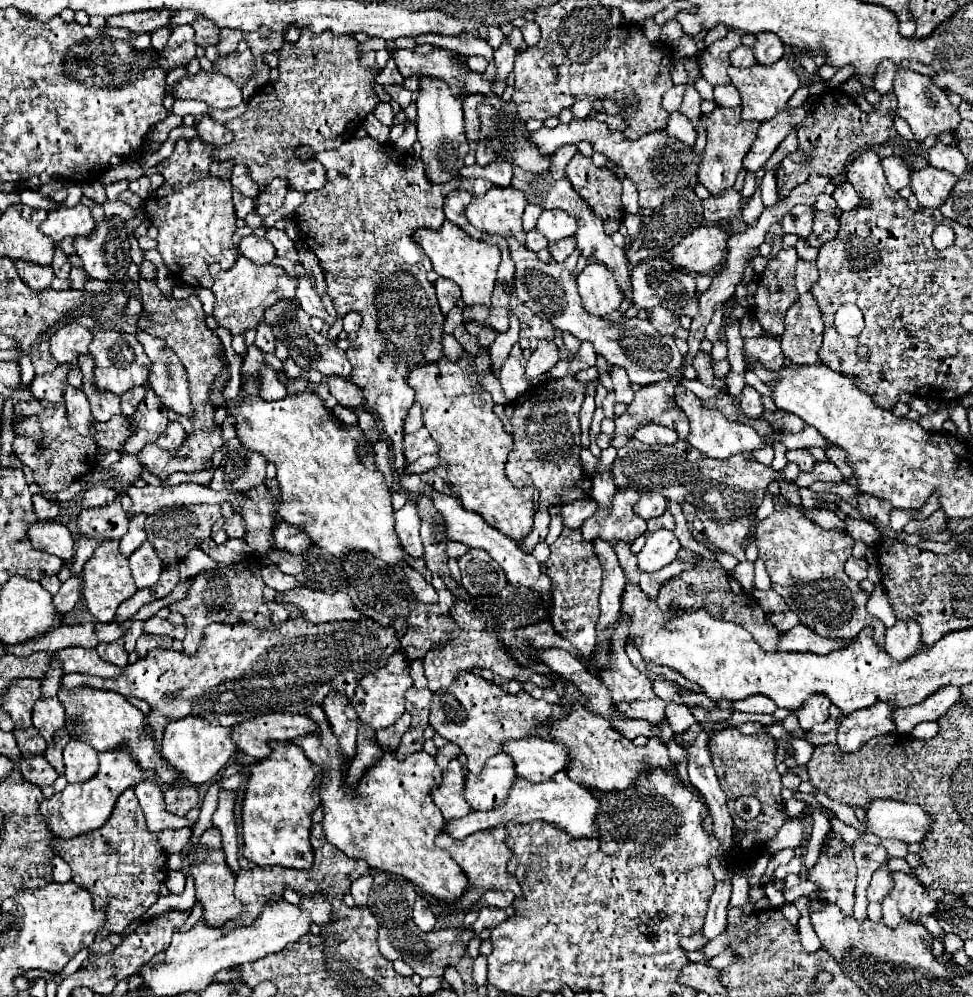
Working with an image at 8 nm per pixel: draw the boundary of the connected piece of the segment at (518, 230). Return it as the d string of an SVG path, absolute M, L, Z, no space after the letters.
M494 185L484 195L472 199L466 207L466 219L488 233L498 233L502 237L516 237L524 241L526 233L522 231L522 213L526 207L526 197L514 187Z

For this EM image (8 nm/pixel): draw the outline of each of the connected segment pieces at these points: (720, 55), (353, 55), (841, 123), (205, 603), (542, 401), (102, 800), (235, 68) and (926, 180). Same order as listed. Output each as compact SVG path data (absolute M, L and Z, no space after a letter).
M734 29L728 31L728 35L720 41L714 41L712 45L708 45L704 51L700 51L698 63L700 63L700 71L702 77L708 79L712 85L726 85L730 83L730 77L726 73L726 69L730 67L730 51L740 43L742 35Z
M302 31L296 43L284 43L276 51L278 79L268 81L248 99L244 115L224 123L234 139L230 145L214 149L214 161L244 163L260 187L280 177L290 183L288 189L314 191L314 175L324 179L324 167L316 161L300 161L294 155L298 145L308 145L312 153L340 147L354 137L354 131L378 105L372 89L374 71L360 67L356 47L358 41L350 35L334 35L332 31L322 35Z
M894 91L882 95L882 103L874 105L872 113L864 113L852 99L850 105L842 103L838 95L828 95L828 105L822 99L814 103L810 113L798 127L798 151L802 155L788 155L776 169L780 199L786 199L796 185L808 179L810 173L838 177L844 173L848 161L852 161L860 151L876 145L888 145L890 141L894 141L898 137L898 131L894 127L894 117L896 117Z
M248 557L246 561L240 561L228 569L210 569L210 571L202 571L200 575L196 575L190 587L190 595L182 599L182 603L174 603L170 607L172 611L182 613L184 625L188 629L182 641L184 653L198 651L198 643L202 641L202 631L210 623L238 623L240 615L246 611L254 611L254 613L262 613L270 617L270 611L262 597L264 583L258 571L260 571L258 557Z
M572 375L562 379L552 379L546 389L540 389L540 395L520 395L514 403L506 407L506 415L510 417L510 423L514 427L514 449L508 455L506 463L506 475L514 485L522 485L522 477L532 479L532 485L538 487L540 497L548 497L548 505L564 505L572 503L576 499L588 499L590 497L590 475L582 469L580 463L580 407L584 401L584 389L586 383L576 381Z
M116 747L112 751L104 751L100 753L100 769L98 773L84 781L84 783L68 783L64 791L54 793L50 799L42 801L42 815L46 817L48 827L60 835L62 839L72 839L80 833L88 833L94 831L98 827L102 827L110 813L112 807L116 803L116 799L122 795L124 789L138 785L144 779L152 779L154 771L144 771L132 757L130 753L126 753L122 747Z
M240 41L238 49L234 53L230 53L228 57L218 57L214 61L214 71L230 77L240 89L244 89L244 85L252 79L252 75L256 71L254 55L252 55L248 43Z
M928 165L920 171L912 171L910 189L922 207L940 207L956 181L956 175L950 175L948 171L938 171L936 167Z

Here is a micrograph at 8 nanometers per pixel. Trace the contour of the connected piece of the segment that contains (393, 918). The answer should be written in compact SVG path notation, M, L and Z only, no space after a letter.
M392 873L374 875L374 883L372 883L372 889L368 895L368 909L374 913L374 917L380 923L380 931L378 931L380 953L390 961L394 961L394 959L406 961L414 969L414 973L418 973L420 977L442 977L450 965L452 967L458 965L468 943L474 937L478 937L482 929L494 929L496 925L500 925L502 921L508 919L508 915L502 909L484 907L480 911L478 921L472 927L448 927L448 929L424 933L414 925L412 915L410 915L410 907L412 907L414 899L416 899L416 889L412 887L412 883L408 879L392 875Z

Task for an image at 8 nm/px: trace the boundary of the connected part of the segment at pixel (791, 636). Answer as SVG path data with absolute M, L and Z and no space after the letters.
M796 625L790 631L780 635L778 647L776 651L810 651L810 653L826 653L826 651L834 651L836 647L846 647L846 643L850 641L828 641L822 639L818 635L814 635L814 631L810 631L808 627Z

